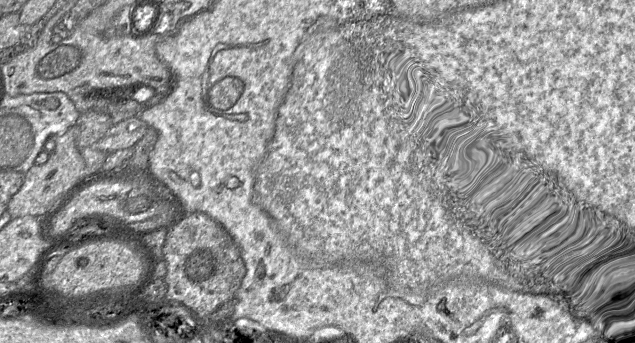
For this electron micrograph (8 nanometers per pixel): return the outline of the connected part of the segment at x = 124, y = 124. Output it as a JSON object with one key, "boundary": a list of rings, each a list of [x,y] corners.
{"boundary":[[[139,117],[127,118],[115,123],[103,138],[94,144],[94,148],[105,153],[112,153],[135,144],[146,134],[149,126]]]}

